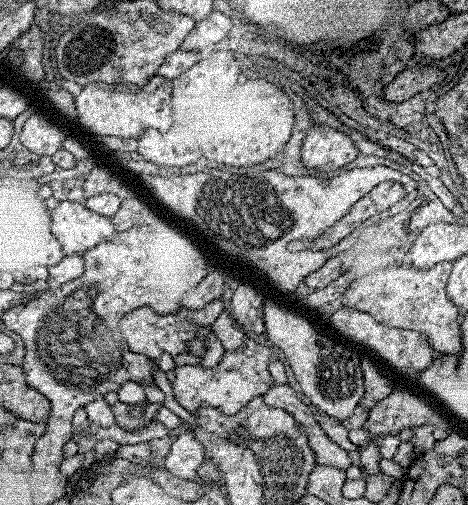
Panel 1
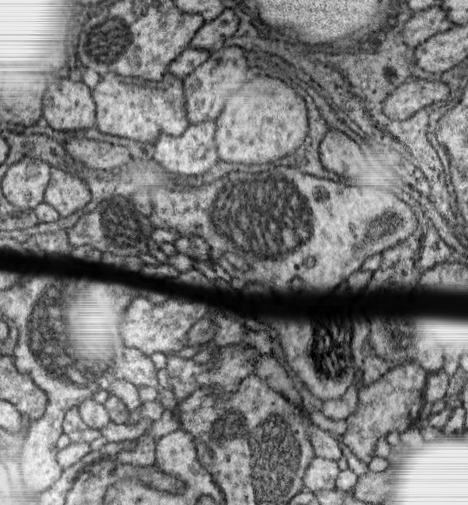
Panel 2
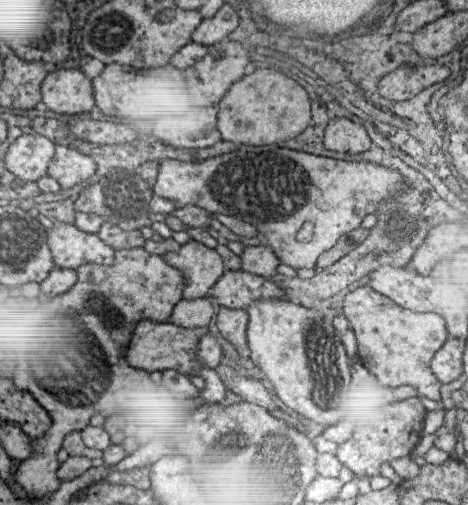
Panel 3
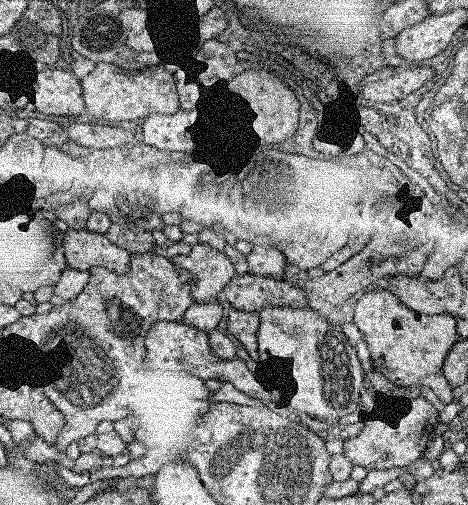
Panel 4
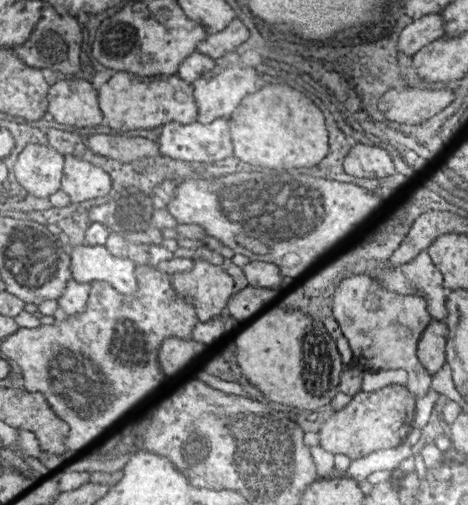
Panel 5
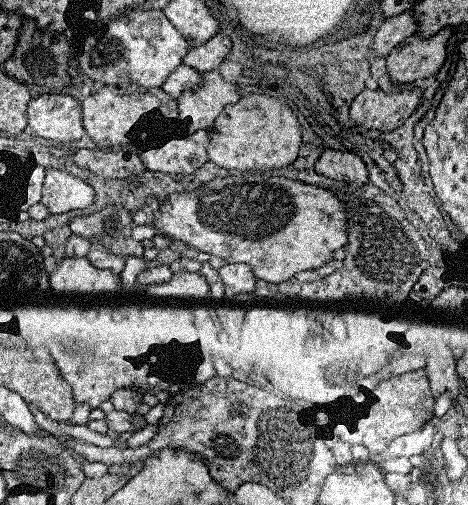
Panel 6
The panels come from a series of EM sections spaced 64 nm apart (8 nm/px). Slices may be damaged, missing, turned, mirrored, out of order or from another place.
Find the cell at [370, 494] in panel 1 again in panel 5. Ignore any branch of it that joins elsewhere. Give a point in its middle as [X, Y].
[383, 501]

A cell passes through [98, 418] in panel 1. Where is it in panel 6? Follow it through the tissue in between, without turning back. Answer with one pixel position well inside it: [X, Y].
[122, 421]

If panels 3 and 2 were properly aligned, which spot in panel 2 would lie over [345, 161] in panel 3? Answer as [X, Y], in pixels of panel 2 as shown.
[343, 188]

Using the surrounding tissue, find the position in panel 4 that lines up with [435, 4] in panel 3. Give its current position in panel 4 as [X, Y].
[424, 3]

